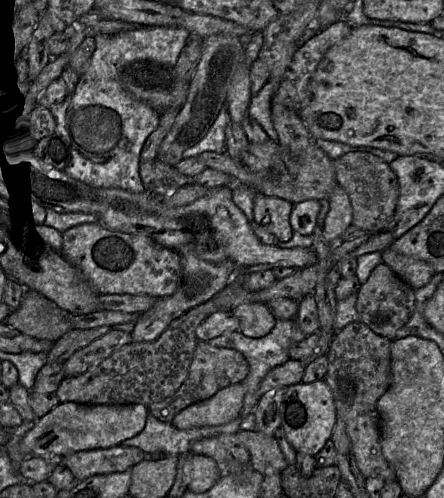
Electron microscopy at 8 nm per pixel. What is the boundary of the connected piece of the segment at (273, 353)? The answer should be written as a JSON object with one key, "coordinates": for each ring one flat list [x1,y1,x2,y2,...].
{"coordinates":[[297,319,292,320,276,320,272,330,265,336,259,338,250,338,245,336,239,330,228,331,219,336,209,339,206,343,211,346,235,349,241,352,249,364,249,372,241,382,245,388,245,397,238,418,244,418,253,410,259,399,258,388,266,374,274,367,285,363,290,359,288,349,294,342,302,341,306,338,306,334,300,329]]}

